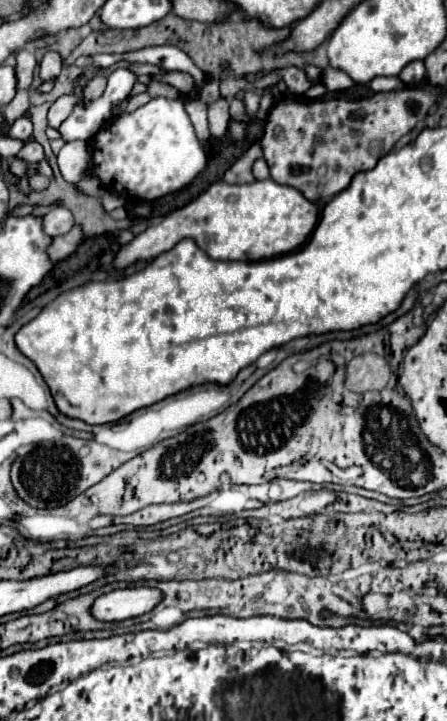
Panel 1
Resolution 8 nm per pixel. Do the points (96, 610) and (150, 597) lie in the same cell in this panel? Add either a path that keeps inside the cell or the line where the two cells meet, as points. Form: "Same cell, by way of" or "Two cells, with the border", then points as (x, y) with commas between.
Same cell, by way of (110, 603)

